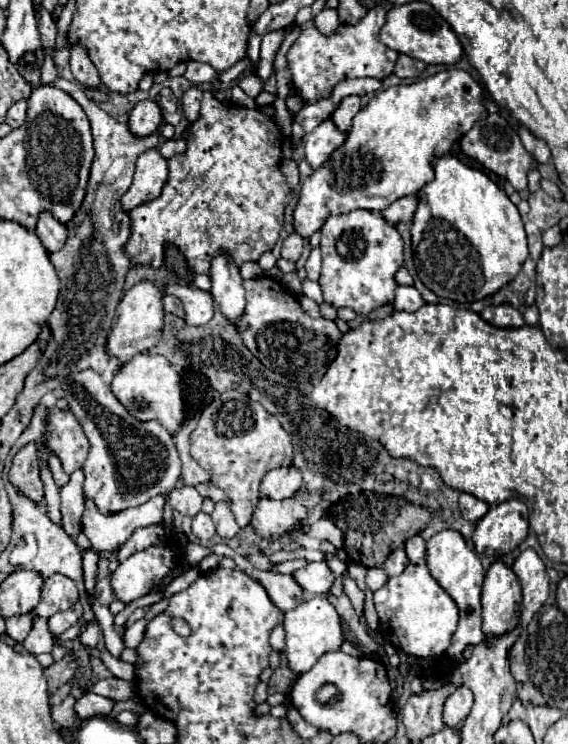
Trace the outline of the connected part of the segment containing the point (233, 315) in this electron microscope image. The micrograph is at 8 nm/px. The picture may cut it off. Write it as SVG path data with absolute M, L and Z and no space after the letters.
M221 253L211 261L211 285L211 293L215 303L219 305L221 315L229 323L237 325L239 317L245 311L245 289L239 267L231 259L231 255Z

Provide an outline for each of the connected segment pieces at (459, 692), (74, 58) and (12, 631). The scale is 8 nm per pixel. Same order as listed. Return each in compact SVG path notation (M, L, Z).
M457 687L455 693L451 693L445 699L443 705L443 721L447 727L457 727L471 711L473 705L473 695L469 687Z
M73 43L73 45L69 47L69 53L71 53L69 65L71 65L73 77L75 77L79 83L83 83L85 87L95 89L95 87L101 83L101 79L99 79L99 73L97 73L97 69L95 69L95 65L91 63L91 59L89 59L89 55L87 55L85 45Z
M31 613L27 615L17 615L7 619L7 635L15 641L23 641L27 633L31 631Z

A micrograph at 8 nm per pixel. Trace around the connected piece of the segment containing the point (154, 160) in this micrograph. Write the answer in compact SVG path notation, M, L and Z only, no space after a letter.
M157 149L143 153L137 159L133 183L121 197L121 209L131 211L141 203L159 197L165 181L167 181L167 159L163 159Z

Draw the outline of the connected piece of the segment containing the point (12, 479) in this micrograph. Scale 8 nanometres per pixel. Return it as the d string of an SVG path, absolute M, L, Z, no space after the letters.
M25 445L11 463L9 469L9 483L23 493L27 499L39 503L43 497L43 483L39 479L39 459L37 459L37 445Z

